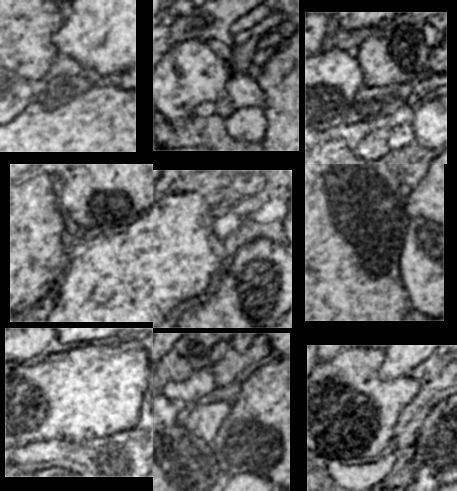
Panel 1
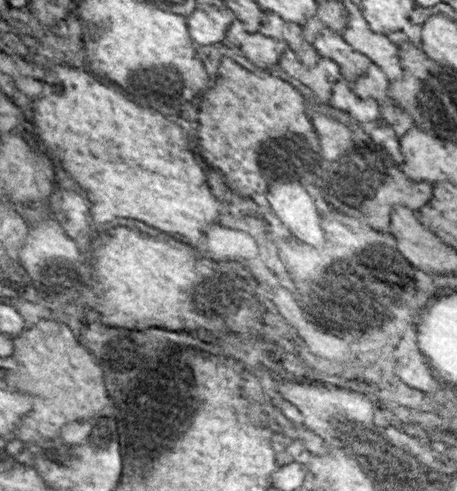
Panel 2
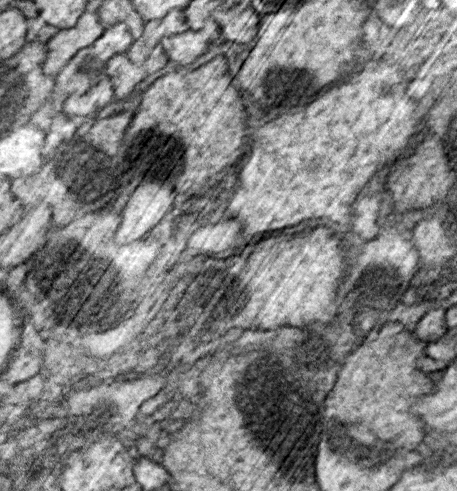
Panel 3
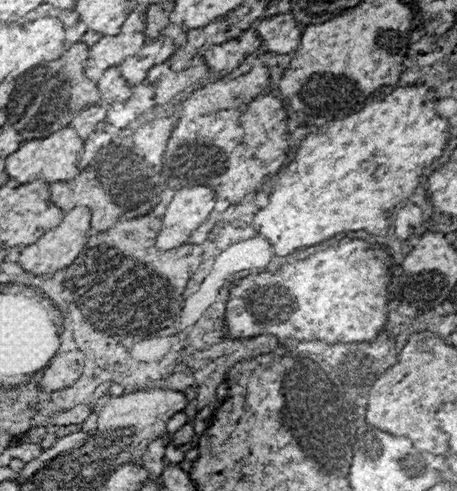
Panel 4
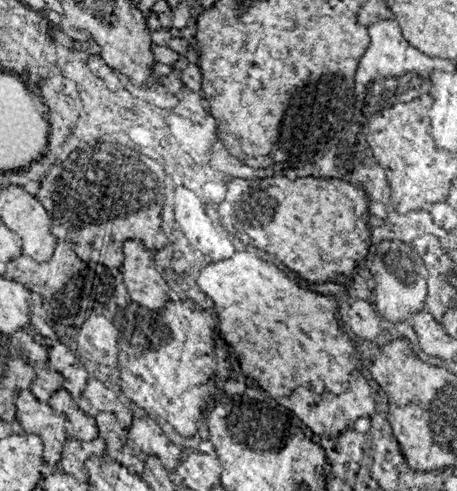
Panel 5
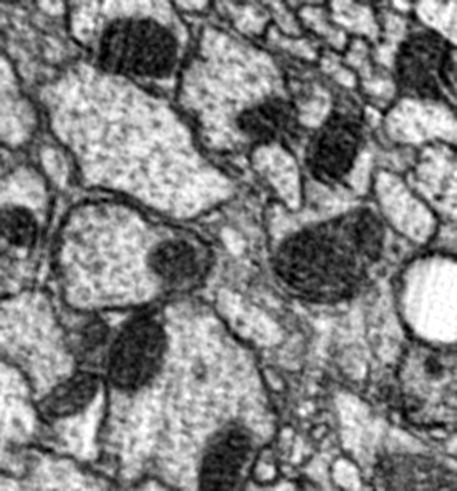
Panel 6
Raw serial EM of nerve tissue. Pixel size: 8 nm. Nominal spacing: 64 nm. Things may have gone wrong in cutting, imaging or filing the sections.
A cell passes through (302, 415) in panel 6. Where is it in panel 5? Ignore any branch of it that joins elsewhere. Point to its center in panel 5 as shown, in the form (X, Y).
(163, 54)

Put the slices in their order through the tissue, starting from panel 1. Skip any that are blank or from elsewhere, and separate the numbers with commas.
1, 3, 2, 4, 5, 6

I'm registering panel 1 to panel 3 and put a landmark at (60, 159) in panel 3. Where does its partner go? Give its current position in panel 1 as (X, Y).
(159, 442)

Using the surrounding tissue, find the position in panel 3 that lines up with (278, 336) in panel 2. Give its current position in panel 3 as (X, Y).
(162, 332)

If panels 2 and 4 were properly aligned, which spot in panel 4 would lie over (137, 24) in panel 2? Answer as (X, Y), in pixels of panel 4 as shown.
(349, 37)

